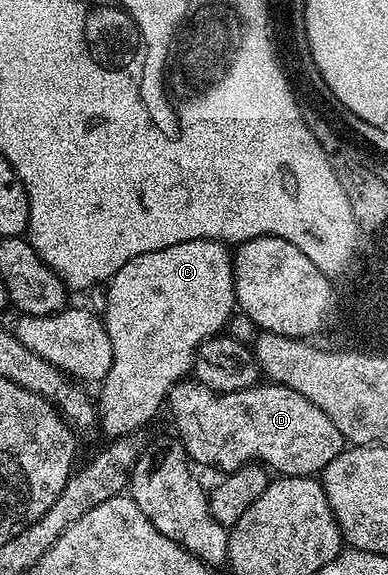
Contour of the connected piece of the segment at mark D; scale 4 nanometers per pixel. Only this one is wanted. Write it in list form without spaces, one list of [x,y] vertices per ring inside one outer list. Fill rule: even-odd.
[[[187,378],[170,391],[168,412],[169,408],[174,415],[173,431],[177,439],[182,441],[187,457],[195,465],[219,468],[222,474],[235,472],[243,464],[257,462],[273,470],[278,476],[314,476],[321,473],[328,462],[332,462],[332,458],[344,451],[340,430],[336,430],[332,418],[328,418],[324,410],[312,406],[312,402],[304,398],[304,394],[296,394],[296,390],[273,382],[259,382],[253,388],[245,388],[239,392],[214,392],[211,388],[205,388]]]

